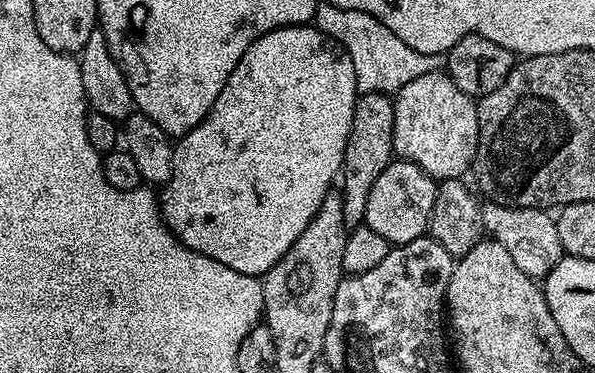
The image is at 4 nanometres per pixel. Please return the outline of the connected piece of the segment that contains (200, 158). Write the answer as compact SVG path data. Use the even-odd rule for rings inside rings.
M314 25L297 27L278 27L276 31L265 33L245 49L237 69L225 81L221 93L217 93L217 101L209 109L207 116L193 128L189 134L182 136L174 144L173 173L167 183L162 184L158 196L159 210L163 213L163 221L167 228L179 238L179 242L201 253L205 257L213 257L213 261L221 261L221 265L229 265L229 269L237 269L237 273L264 276L301 237L305 225L313 221L317 209L321 209L321 201L325 201L327 192L332 190L334 181L343 170L343 158L349 141L349 129L353 125L353 109L357 92L355 90L355 74L353 61L349 61L349 53L336 39L331 39Z

